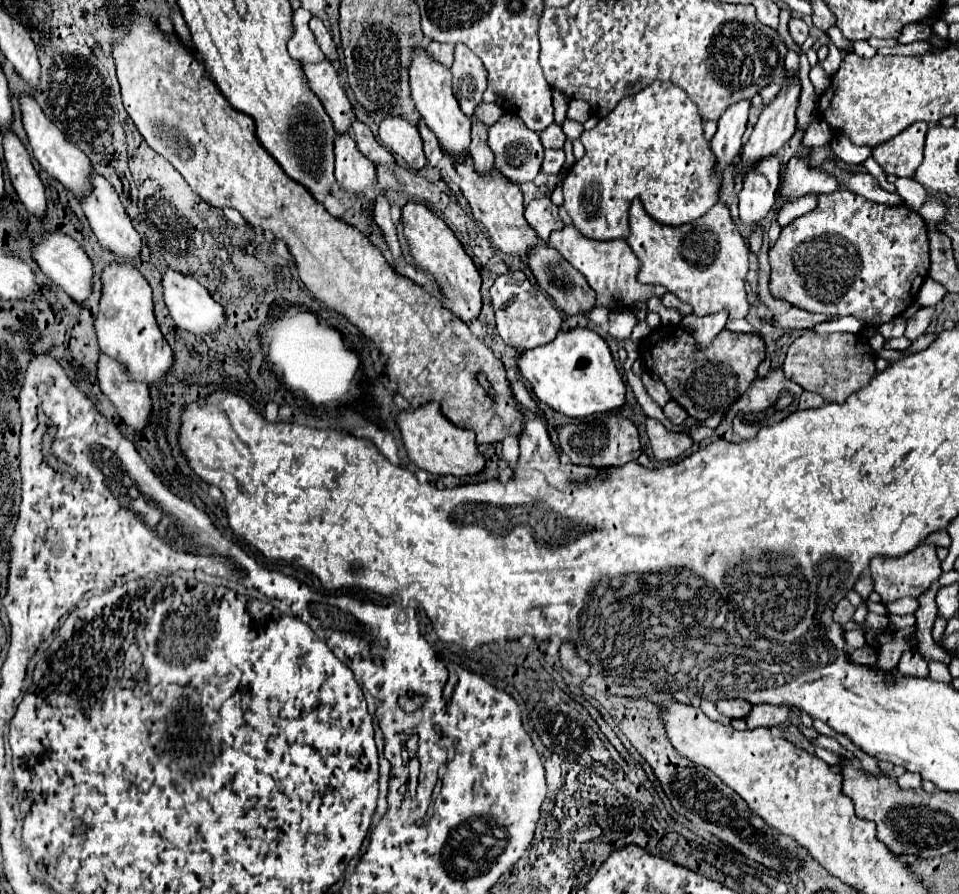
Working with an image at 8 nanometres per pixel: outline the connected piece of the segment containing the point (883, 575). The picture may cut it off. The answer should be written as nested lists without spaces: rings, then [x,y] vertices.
[[[922,543],[918,545],[918,549],[912,549],[910,553],[902,555],[902,557],[872,557],[870,561],[870,577],[874,581],[874,591],[882,597],[884,603],[888,601],[896,601],[900,597],[920,597],[938,577],[942,575],[940,569],[940,561],[936,557],[936,547]]]

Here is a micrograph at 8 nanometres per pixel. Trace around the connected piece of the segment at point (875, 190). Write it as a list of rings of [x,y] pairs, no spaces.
[[[848,173],[848,185],[846,185],[848,191],[856,193],[856,195],[862,195],[866,197],[868,201],[874,201],[874,203],[884,203],[884,205],[900,205],[900,195],[898,193],[890,193],[886,189],[880,187],[880,183],[870,175],[854,175],[854,173]]]

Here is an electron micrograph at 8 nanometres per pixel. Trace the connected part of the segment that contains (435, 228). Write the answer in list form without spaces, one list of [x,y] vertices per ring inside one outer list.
[[[408,201],[402,207],[402,225],[404,225],[404,237],[410,245],[410,251],[416,259],[416,263],[420,267],[428,269],[428,273],[434,277],[434,281],[442,287],[440,301],[444,303],[444,307],[450,309],[452,313],[456,313],[456,317],[460,317],[466,323],[470,319],[478,317],[480,307],[482,307],[482,297],[480,297],[482,279],[480,279],[480,273],[478,273],[474,261],[464,251],[462,243],[456,239],[452,229],[436,213],[432,213],[426,205],[414,203],[414,201]]]

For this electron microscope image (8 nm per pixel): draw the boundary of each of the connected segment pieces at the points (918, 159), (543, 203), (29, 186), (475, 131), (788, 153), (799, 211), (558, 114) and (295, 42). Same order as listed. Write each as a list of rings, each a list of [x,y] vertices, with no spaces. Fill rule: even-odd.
[[[914,123],[890,141],[872,149],[872,157],[884,169],[884,173],[892,173],[898,177],[912,177],[918,165],[922,163],[924,137],[928,131],[928,123]]]
[[[548,195],[530,201],[528,207],[526,207],[526,211],[524,211],[524,217],[530,223],[530,227],[538,233],[538,237],[542,241],[548,241],[548,237],[550,237],[552,231],[564,227],[562,219],[558,215],[558,207],[550,201]]]
[[[6,131],[2,139],[4,147],[4,159],[8,167],[10,181],[20,197],[20,201],[26,205],[28,213],[36,217],[44,217],[46,211],[46,197],[44,197],[44,185],[38,179],[38,173],[32,167],[30,155],[16,133]]]
[[[472,117],[470,155],[472,155],[478,171],[488,171],[494,167],[494,155],[486,143],[486,133],[488,133],[488,127],[482,121],[478,121],[476,117]]]
[[[796,129],[794,137],[782,147],[782,163],[784,163],[784,165],[786,165],[786,161],[788,161],[790,157],[794,157],[794,153],[798,153],[798,149],[806,149],[806,153],[810,153],[810,149],[802,145],[802,137],[804,137],[804,131],[802,131],[802,129]]]
[[[802,197],[802,201],[790,201],[790,205],[786,205],[786,209],[782,209],[782,213],[778,213],[780,229],[790,225],[790,221],[794,221],[796,217],[814,209],[816,205],[818,205],[818,197]]]
[[[552,89],[552,103],[554,103],[554,121],[556,121],[558,125],[562,125],[562,123],[564,123],[564,119],[566,119],[568,101],[570,101],[570,99],[568,99],[564,93],[560,93],[560,91],[554,91],[554,89]]]
[[[298,9],[292,13],[292,25],[294,25],[294,33],[288,41],[288,53],[298,59],[298,61],[310,61],[310,63],[318,63],[324,57],[324,53],[320,51],[314,33],[308,27],[310,21],[310,13],[306,9]]]

